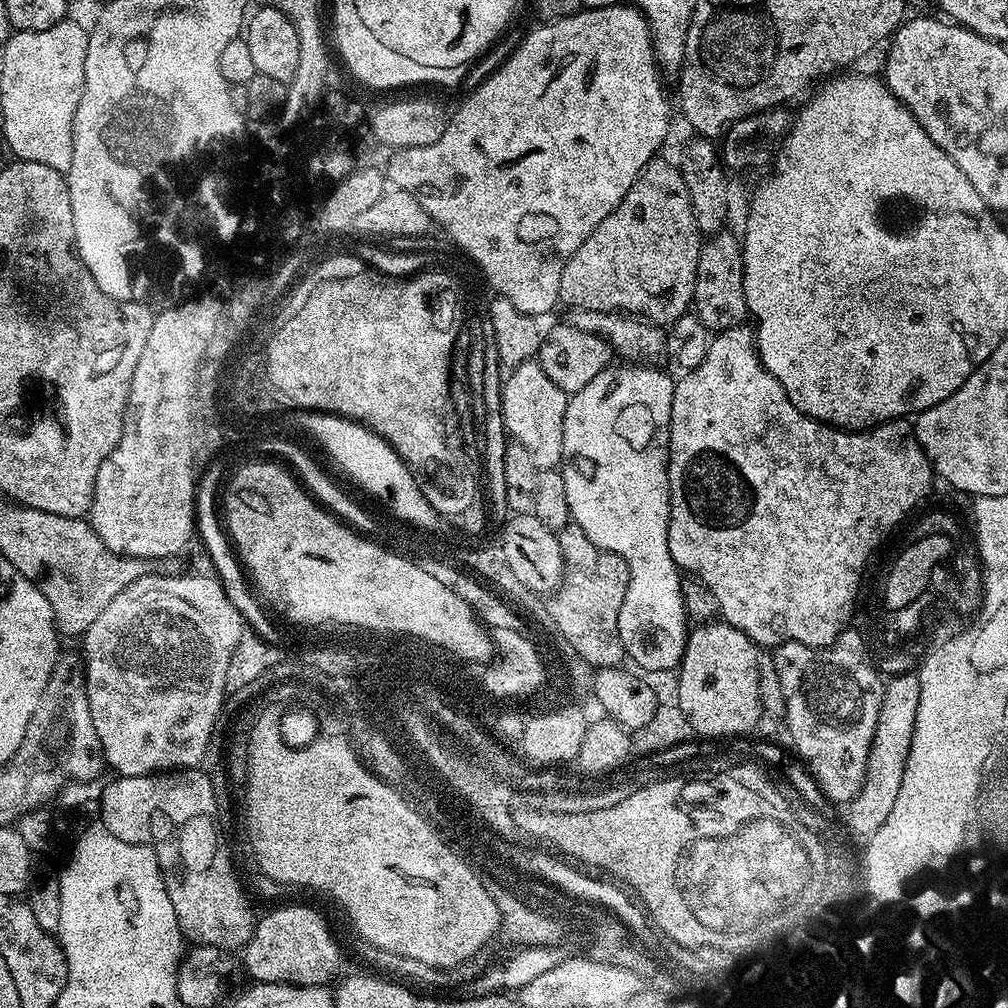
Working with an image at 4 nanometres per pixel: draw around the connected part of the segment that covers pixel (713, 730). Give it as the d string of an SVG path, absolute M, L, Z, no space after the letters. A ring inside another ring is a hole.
M709 622L693 627L688 634L688 641L684 647L684 653L678 665L676 676L676 696L674 695L675 703L680 708L682 714L689 720L690 726L696 734L704 738L714 738L710 736L740 736L743 732L751 733L755 729L756 723L761 714L760 695L758 694L758 670L760 669L760 657L762 655L761 649L752 641L749 636L742 634L742 630L738 630L734 626L725 624L723 622Z

